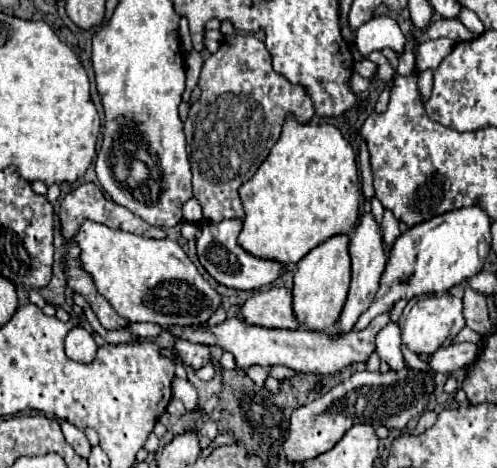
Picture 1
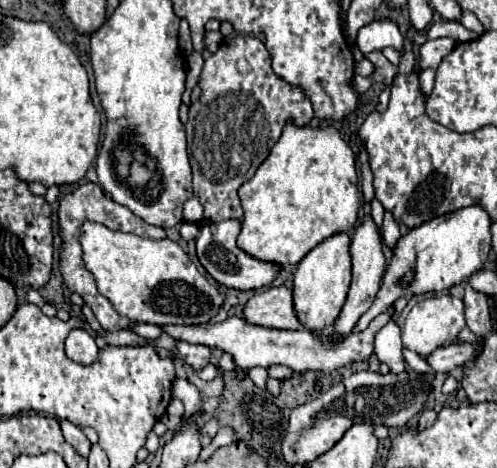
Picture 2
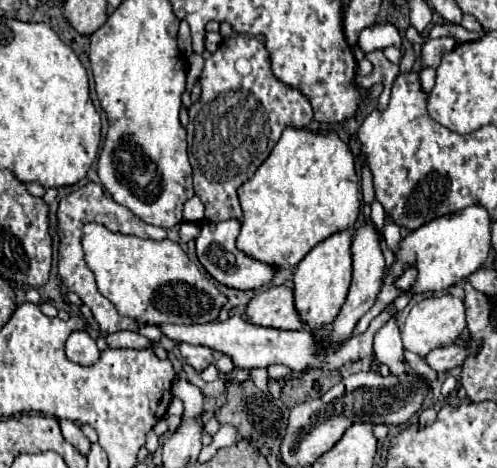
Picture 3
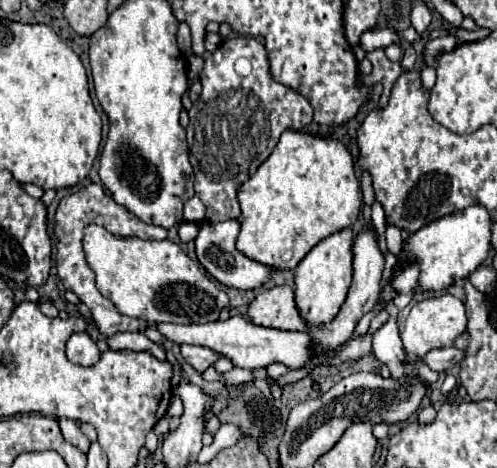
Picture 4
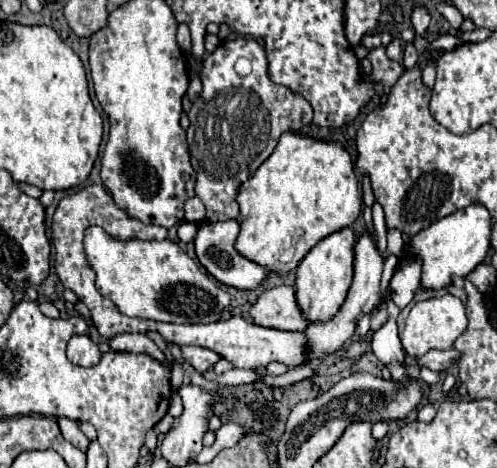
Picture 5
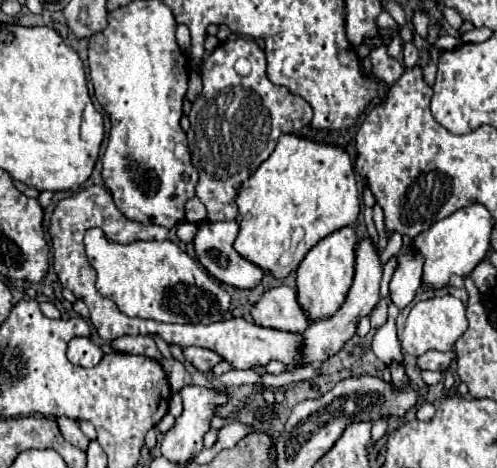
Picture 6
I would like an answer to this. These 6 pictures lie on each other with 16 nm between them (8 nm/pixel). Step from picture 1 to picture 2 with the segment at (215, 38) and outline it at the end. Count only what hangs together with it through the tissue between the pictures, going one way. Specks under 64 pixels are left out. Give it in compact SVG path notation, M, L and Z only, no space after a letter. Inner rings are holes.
M207 31L205 34L205 49L210 53L214 53L218 50L220 44L223 42L223 36L220 31Z

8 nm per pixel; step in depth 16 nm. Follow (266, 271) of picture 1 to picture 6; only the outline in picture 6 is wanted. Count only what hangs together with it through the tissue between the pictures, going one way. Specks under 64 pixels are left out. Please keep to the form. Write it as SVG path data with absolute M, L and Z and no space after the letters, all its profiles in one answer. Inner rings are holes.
M232 220L232 222L202 222L198 226L198 232L194 236L194 246L196 246L196 256L200 260L200 264L220 282L224 284L230 284L230 286L236 286L236 288L254 288L262 276L264 276L264 270L262 268L256 268L256 264L244 260L234 248L234 238L238 234L238 224Z

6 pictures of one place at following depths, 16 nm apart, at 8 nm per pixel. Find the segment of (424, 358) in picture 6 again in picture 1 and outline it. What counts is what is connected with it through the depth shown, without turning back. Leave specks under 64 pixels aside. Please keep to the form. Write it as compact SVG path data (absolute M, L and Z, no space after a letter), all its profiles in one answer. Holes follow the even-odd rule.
M462 342L462 344L450 344L446 348L438 348L436 352L430 354L428 364L434 372L450 374L456 368L464 368L476 358L478 346L472 342Z

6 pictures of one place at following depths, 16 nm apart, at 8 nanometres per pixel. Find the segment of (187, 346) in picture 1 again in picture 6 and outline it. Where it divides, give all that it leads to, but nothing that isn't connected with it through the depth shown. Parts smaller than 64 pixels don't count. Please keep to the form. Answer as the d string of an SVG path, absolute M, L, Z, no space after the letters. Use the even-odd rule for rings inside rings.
M192 346L192 348L184 348L184 356L186 356L186 360L194 366L194 368L198 368L200 372L210 372L218 362L222 362L222 356L218 356L216 352L212 352L212 350L206 350L206 348L196 348L196 346Z

